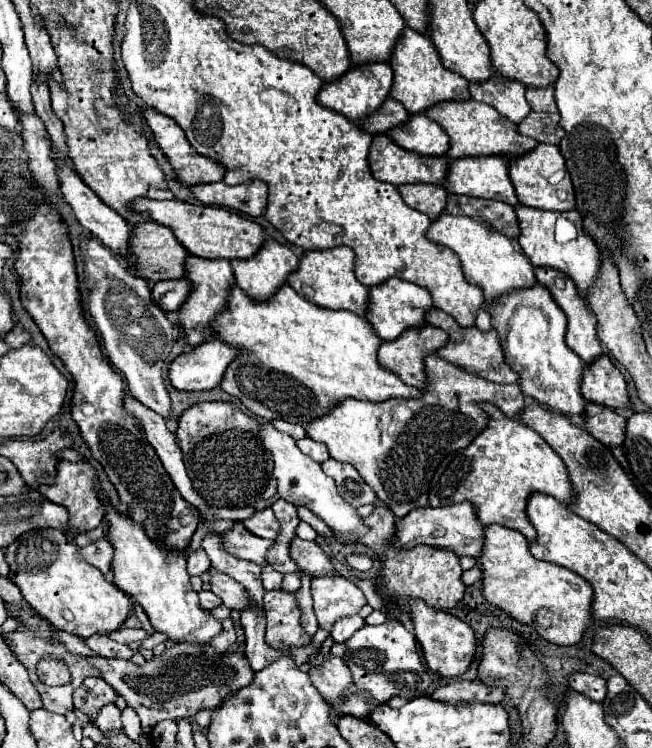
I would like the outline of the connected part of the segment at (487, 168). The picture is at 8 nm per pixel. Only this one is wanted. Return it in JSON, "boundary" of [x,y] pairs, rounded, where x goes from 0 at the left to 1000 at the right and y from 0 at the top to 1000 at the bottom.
{"boundary":[[[713,210],[689,215],[689,245],[683,253],[701,261],[759,266],[784,277],[796,274],[781,239],[775,210]]]}

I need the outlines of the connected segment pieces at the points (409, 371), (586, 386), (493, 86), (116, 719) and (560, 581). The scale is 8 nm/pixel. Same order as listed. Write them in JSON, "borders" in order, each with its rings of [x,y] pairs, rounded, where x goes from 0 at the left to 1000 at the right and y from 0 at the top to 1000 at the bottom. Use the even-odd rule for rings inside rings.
{"borders":[[[[652,434],[643,440],[624,440],[606,456],[587,456],[581,464],[581,483],[597,496],[609,499],[624,515],[640,520],[655,517],[652,477],[673,469],[689,456],[679,440]]],[[[922,475],[903,491],[897,491],[891,525],[903,539],[928,541],[937,547],[968,544],[965,525],[962,525],[962,509],[931,475]]],[[[759,98],[747,111],[722,111],[722,127],[729,135],[759,143],[790,167],[796,167],[814,151],[814,143],[805,132],[805,116],[793,108],[778,108],[765,98]]],[[[158,943],[149,951],[149,959],[143,961],[143,967],[155,977],[179,977],[186,975],[186,951],[176,943]]],[[[747,702],[741,745],[732,755],[741,761],[741,793],[747,803],[784,825],[817,836],[833,854],[851,862],[882,862],[894,854],[906,833],[910,785],[867,758],[821,747],[811,737],[811,723],[796,710],[771,702]]]]}

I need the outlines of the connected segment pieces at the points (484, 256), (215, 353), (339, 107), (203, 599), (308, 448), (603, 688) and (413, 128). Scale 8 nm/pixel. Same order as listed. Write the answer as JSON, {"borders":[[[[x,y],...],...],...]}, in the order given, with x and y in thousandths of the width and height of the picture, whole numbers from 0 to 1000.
{"borders":[[[[679,285],[670,295],[661,298],[655,309],[658,322],[670,328],[689,330],[707,349],[707,360],[713,373],[722,381],[732,381],[741,386],[744,408],[753,410],[768,394],[793,386],[811,386],[824,378],[821,357],[805,344],[805,338],[796,338],[787,333],[784,322],[759,309],[744,293],[738,290],[695,290],[689,285]]],[[[327,451],[299,469],[278,472],[259,491],[259,507],[275,523],[321,523],[342,509],[351,485],[363,475],[363,464]]],[[[566,84],[566,87],[548,87],[538,90],[526,103],[520,103],[514,111],[498,111],[492,124],[486,127],[486,135],[514,148],[523,151],[526,156],[532,156],[538,164],[544,164],[548,170],[554,170],[554,162],[560,156],[566,156],[569,151],[575,151],[587,135],[597,130],[603,114],[603,95],[597,84]]],[[[305,790],[305,806],[317,817],[324,817],[324,814],[330,814],[330,811],[339,809],[339,801],[327,790]]],[[[474,584],[456,590],[456,598],[459,598],[468,608],[474,608],[480,616],[486,616],[486,619],[495,619],[495,616],[505,614],[505,603],[502,603],[502,598],[498,598],[495,592],[486,592],[486,590],[474,587]]],[[[879,900],[873,902],[873,916],[879,924],[903,932],[906,937],[922,940],[931,929],[931,913],[922,905],[903,902],[903,900]]],[[[630,154],[630,159],[621,167],[603,172],[603,178],[594,178],[594,180],[612,197],[643,207],[658,207],[658,210],[676,210],[692,197],[692,189],[679,175],[679,170],[661,162],[655,154],[646,154],[646,156]]]]}

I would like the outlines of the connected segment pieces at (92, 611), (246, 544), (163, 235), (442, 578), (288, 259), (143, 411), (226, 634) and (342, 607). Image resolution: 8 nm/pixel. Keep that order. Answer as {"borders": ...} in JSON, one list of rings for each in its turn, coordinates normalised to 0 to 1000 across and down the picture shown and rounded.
{"borders":[[[[51,707],[35,713],[26,723],[8,731],[8,750],[17,761],[14,774],[32,787],[38,803],[66,825],[72,828],[84,841],[112,846],[118,852],[137,852],[143,846],[170,846],[183,841],[204,814],[204,806],[195,793],[179,787],[173,779],[167,779],[152,761],[137,755],[130,745],[124,745],[121,731],[112,721],[106,721],[90,707]]],[[[360,699],[357,707],[342,713],[342,721],[351,739],[357,739],[367,747],[388,750],[394,755],[410,755],[410,739],[422,729],[422,723],[416,721],[391,718],[388,713],[382,713],[373,699]]],[[[232,298],[204,306],[204,333],[210,349],[222,354],[222,365],[207,365],[232,378],[250,373],[281,373],[287,365],[287,344],[293,341],[253,301]]],[[[575,675],[572,686],[560,694],[560,699],[569,707],[566,718],[560,718],[560,729],[566,729],[587,750],[587,761],[581,771],[587,771],[590,782],[597,782],[597,793],[646,798],[655,809],[676,817],[695,814],[707,803],[713,793],[713,779],[707,777],[710,761],[704,755],[704,745],[695,737],[670,734],[658,729],[637,729],[633,734],[609,734],[603,726],[609,693],[590,675]]],[[[416,320],[394,344],[385,344],[382,349],[354,349],[354,354],[360,378],[376,394],[388,402],[413,402],[431,381],[440,378],[443,368],[456,362],[459,344],[440,328]]],[[[192,523],[192,547],[213,560],[213,566],[216,566],[216,571],[222,576],[225,590],[241,603],[241,608],[244,608],[253,630],[265,640],[265,646],[275,654],[278,664],[287,672],[293,672],[296,678],[302,678],[308,686],[317,683],[321,675],[296,654],[293,640],[290,640],[290,635],[284,630],[284,622],[281,622],[281,611],[278,611],[278,600],[271,595],[268,579],[256,574],[256,563],[247,555],[235,552],[232,547],[225,547],[222,541],[216,541],[210,533],[204,533],[198,523]]],[[[345,828],[345,830],[342,830],[342,846],[333,849],[333,852],[324,857],[324,865],[330,865],[333,870],[345,873],[345,870],[357,868],[360,857],[363,857],[363,846],[360,846],[357,830],[354,830],[354,828]]],[[[523,769],[480,774],[477,793],[489,838],[498,841],[502,846],[508,844],[517,828],[551,820],[551,814],[563,806],[557,790]]]]}

